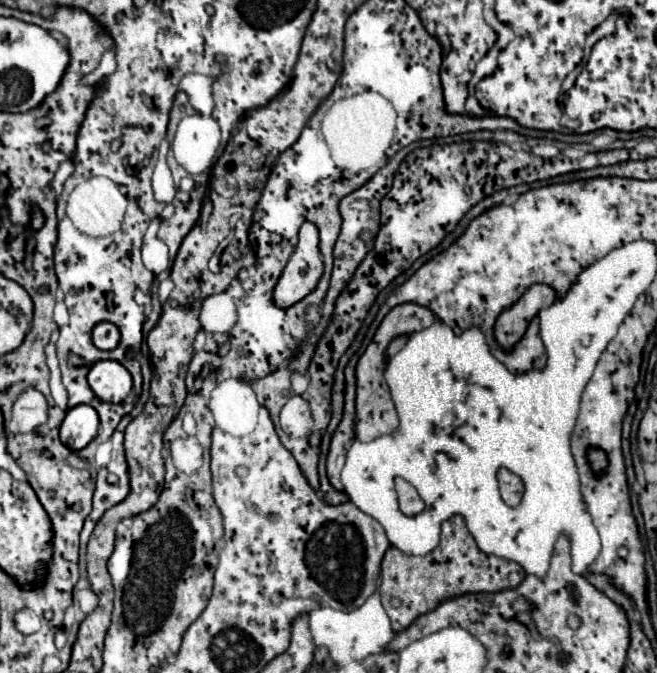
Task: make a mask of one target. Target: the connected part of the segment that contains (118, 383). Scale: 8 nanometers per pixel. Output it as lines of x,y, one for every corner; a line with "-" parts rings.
101,360
89,370
89,386
103,402
123,402
133,388
131,374
115,360

